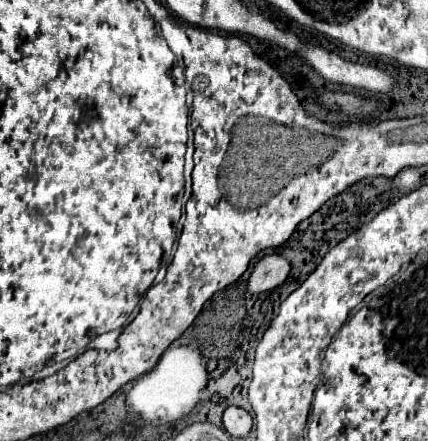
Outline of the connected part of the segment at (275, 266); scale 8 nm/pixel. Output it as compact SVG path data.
M267 255L263 257L247 283L247 289L251 293L263 293L279 287L291 273L291 263L283 255Z

